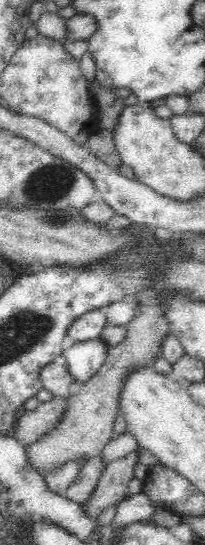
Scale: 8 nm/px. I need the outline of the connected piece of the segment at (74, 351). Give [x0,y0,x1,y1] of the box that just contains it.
[63,338,109,385]

